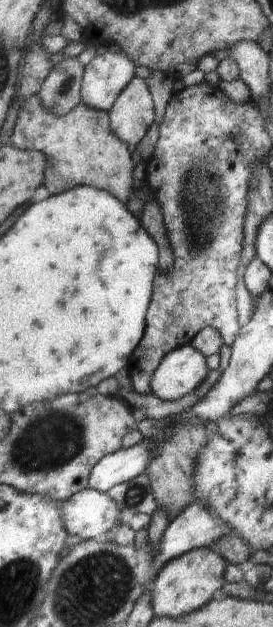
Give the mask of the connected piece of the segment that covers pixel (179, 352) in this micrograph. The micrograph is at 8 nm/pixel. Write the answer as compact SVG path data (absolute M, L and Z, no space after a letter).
M179 346L160 361L150 380L151 394L161 400L178 400L194 392L208 376L206 357L194 346Z

